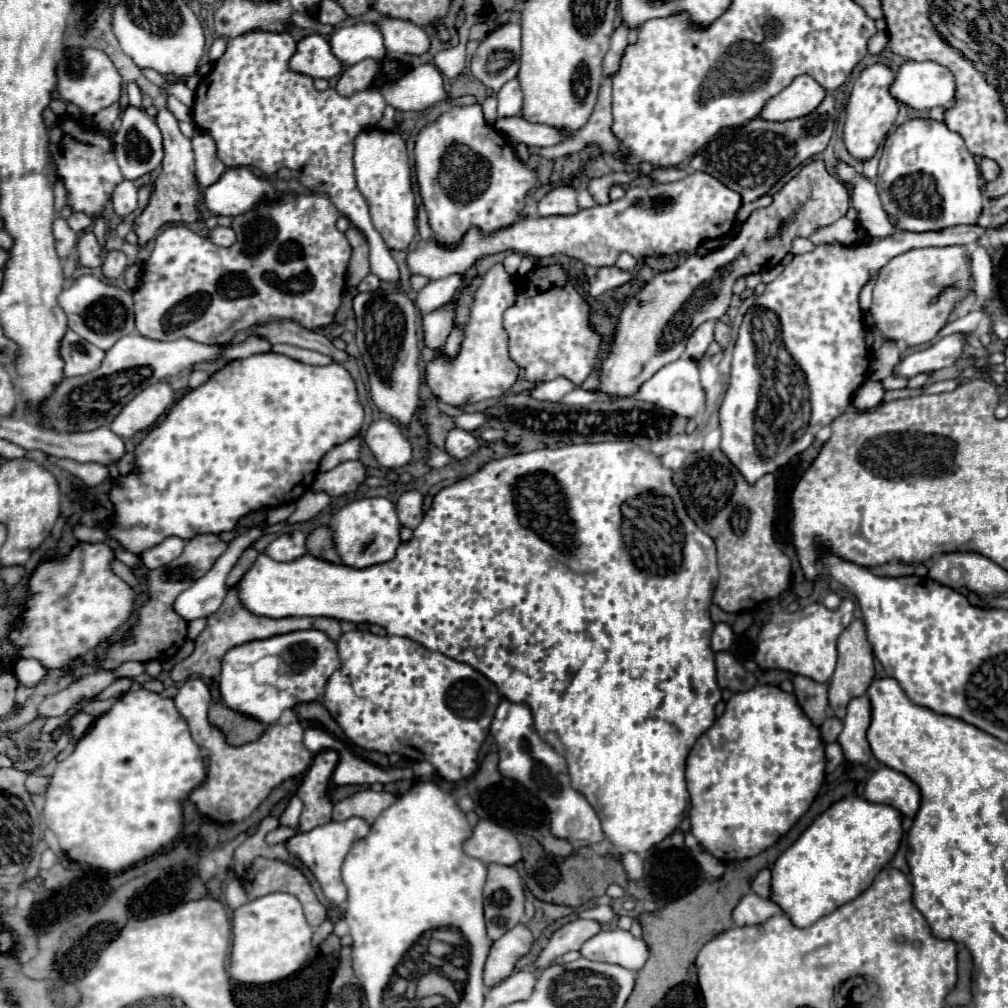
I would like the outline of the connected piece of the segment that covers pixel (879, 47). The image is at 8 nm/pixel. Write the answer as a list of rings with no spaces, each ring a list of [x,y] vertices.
[[[879,31],[868,41],[868,52],[870,54],[880,54],[889,41],[886,31]]]

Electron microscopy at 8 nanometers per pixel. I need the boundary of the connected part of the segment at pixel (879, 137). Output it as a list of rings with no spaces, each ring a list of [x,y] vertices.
[[[874,64],[862,70],[858,80],[852,86],[848,104],[846,104],[846,124],[844,124],[844,144],[848,152],[858,158],[866,160],[872,158],[880,142],[886,138],[894,120],[898,116],[898,100],[890,94],[890,86],[896,74],[886,64]]]

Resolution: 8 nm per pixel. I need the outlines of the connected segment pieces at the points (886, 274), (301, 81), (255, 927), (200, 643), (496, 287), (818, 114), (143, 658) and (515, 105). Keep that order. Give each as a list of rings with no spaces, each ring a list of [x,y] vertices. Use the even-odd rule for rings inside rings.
[[[964,246],[916,248],[892,258],[874,286],[870,314],[884,338],[904,340],[908,346],[926,344],[948,322],[952,310],[970,294],[970,256]]]
[[[250,30],[240,36],[226,40],[226,52],[214,64],[212,72],[204,76],[200,86],[196,88],[192,118],[194,126],[216,142],[218,158],[224,162],[226,168],[242,168],[252,166],[258,168],[262,174],[272,176],[280,168],[300,170],[300,184],[312,192],[326,194],[332,204],[348,216],[348,220],[360,228],[370,244],[370,268],[380,280],[398,282],[398,266],[390,256],[390,250],[382,236],[374,230],[366,202],[356,188],[354,178],[354,140],[360,132],[372,128],[382,118],[386,108],[386,100],[382,98],[378,88],[368,88],[356,92],[354,96],[340,96],[334,88],[318,92],[312,84],[310,76],[296,74],[288,68],[288,58],[294,54],[296,40],[290,32],[270,32],[270,30]]]
[[[284,892],[256,898],[234,910],[232,934],[230,976],[242,984],[272,984],[288,978],[304,964],[312,944],[312,930],[302,906]]]
[[[230,590],[220,606],[218,612],[214,612],[212,616],[208,616],[208,624],[206,628],[200,632],[200,636],[194,640],[196,642],[196,648],[194,652],[184,658],[182,662],[178,662],[174,666],[174,670],[170,672],[170,678],[174,682],[186,682],[190,676],[202,676],[202,678],[212,678],[216,680],[218,674],[220,674],[220,662],[222,662],[222,656],[232,648],[232,646],[238,646],[238,644],[244,644],[244,642],[250,642],[250,640],[262,640],[262,638],[270,638],[270,636],[276,636],[276,634],[286,634],[286,632],[294,632],[294,630],[308,630],[308,628],[320,628],[320,630],[326,630],[326,634],[332,638],[332,640],[338,640],[340,638],[340,622],[336,622],[334,618],[280,618],[280,620],[274,620],[274,618],[266,618],[266,616],[254,616],[238,598],[238,590]]]
[[[496,264],[484,274],[484,282],[474,296],[460,356],[454,360],[434,356],[426,368],[428,386],[444,404],[460,408],[464,404],[476,402],[476,398],[498,398],[516,382],[520,368],[508,356],[508,336],[502,328],[502,314],[510,304],[514,304],[514,292],[514,280],[502,268],[502,264]]]
[[[828,94],[812,114],[798,120],[768,122],[762,118],[754,118],[740,128],[724,130],[716,140],[712,140],[690,160],[690,168],[714,176],[724,186],[738,192],[742,196],[742,202],[752,202],[764,196],[772,184],[776,184],[800,162],[814,154],[820,154],[828,146],[828,140],[836,128],[836,116],[838,110],[834,94]]]
[[[198,534],[192,540],[186,540],[184,552],[178,560],[170,562],[166,568],[150,570],[148,572],[148,596],[150,598],[140,608],[140,614],[138,614],[140,620],[134,624],[134,640],[130,644],[114,642],[110,646],[108,658],[98,662],[98,666],[106,668],[106,670],[116,670],[118,666],[122,666],[124,662],[130,662],[130,660],[136,660],[136,662],[150,662],[150,660],[166,662],[166,660],[170,660],[184,644],[186,626],[188,626],[186,620],[182,620],[176,612],[172,612],[172,604],[180,592],[190,588],[194,580],[198,580],[212,568],[212,564],[224,554],[224,550],[226,550],[226,542],[222,542],[220,536]]]
[[[518,78],[506,82],[496,94],[496,98],[498,98],[498,116],[518,116],[522,110],[522,92]]]

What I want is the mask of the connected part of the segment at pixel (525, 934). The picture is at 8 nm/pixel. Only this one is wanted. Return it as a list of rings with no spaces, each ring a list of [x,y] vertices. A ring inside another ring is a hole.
[[[524,924],[514,926],[502,938],[492,942],[492,948],[484,966],[484,984],[496,986],[500,980],[510,976],[514,970],[514,964],[524,954],[528,954],[532,942],[534,942],[534,936]]]

